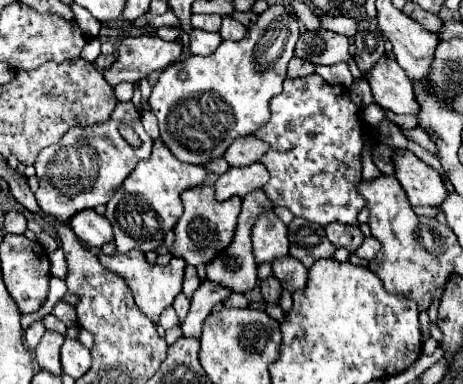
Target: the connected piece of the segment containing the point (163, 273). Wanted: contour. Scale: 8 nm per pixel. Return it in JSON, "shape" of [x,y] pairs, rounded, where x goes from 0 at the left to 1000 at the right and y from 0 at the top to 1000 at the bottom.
{"shape":[[[251,656],[246,667],[216,661],[212,672],[216,672],[225,698],[233,698],[238,708],[255,708],[272,729],[272,740],[281,745],[281,755],[289,766],[294,792],[302,797],[302,807],[315,823],[324,823],[324,833],[337,833],[350,818],[350,807],[363,802],[376,786],[376,776],[393,760],[402,688],[397,688],[397,677],[389,677],[380,667],[367,677],[363,693],[328,693],[328,698],[320,698],[315,672],[311,672],[307,656],[276,656],[276,661],[255,661]]]}

